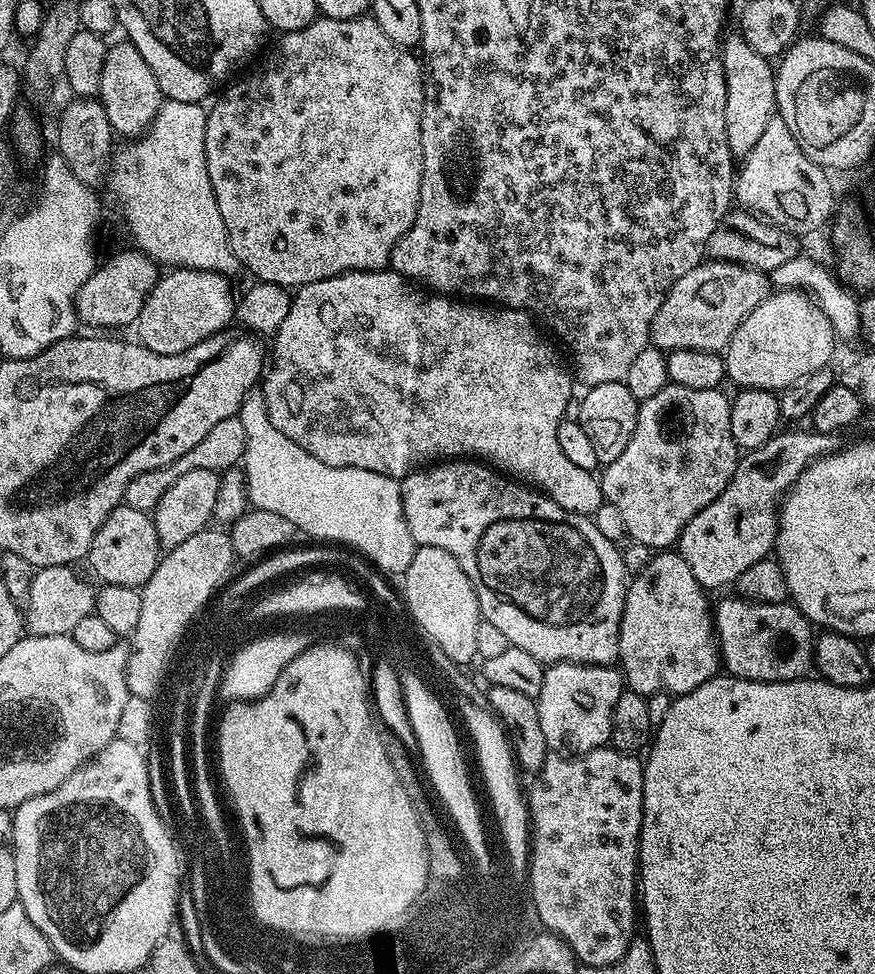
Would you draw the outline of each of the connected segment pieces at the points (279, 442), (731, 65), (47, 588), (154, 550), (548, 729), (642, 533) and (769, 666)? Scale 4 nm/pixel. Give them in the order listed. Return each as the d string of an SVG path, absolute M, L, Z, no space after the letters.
M249 394L238 413L242 426L246 430L246 446L242 467L248 483L248 499L252 508L270 510L270 514L282 514L301 533L313 536L316 542L331 542L336 546L347 546L360 556L367 558L381 573L396 572L402 574L410 566L412 555L417 545L412 540L410 530L406 526L404 507L400 497L400 480L378 474L374 470L361 468L339 468L326 466L318 462L298 442L290 442L274 422L270 422L270 414L266 410L263 395Z
M739 34L725 35L720 46L720 57L726 78L726 138L733 157L743 158L754 150L766 122L777 115L776 78L769 57L758 54L750 42Z
M46 566L35 569L28 584L28 605L22 608L22 620L33 636L67 636L81 618L93 615L96 606L96 588L88 585L76 573L75 567Z
M121 503L119 508L115 508L108 515L106 522L98 526L86 557L86 564L92 567L92 572L100 584L141 589L150 578L150 574L154 574L161 555L160 539L151 515Z
M553 664L544 673L542 690L536 697L542 734L546 734L549 749L556 754L579 756L595 748L605 747L612 739L612 719L618 700L626 691L621 669L607 664Z
M670 382L654 398L639 401L634 434L626 442L626 450L614 462L603 465L598 476L607 507L620 515L620 524L630 539L651 550L671 549L679 541L686 522L726 490L738 463L738 449L730 434L732 402L722 393L720 388L694 390Z
M735 599L724 600L714 608L716 643L727 675L738 680L805 679L814 668L814 628L795 604Z

